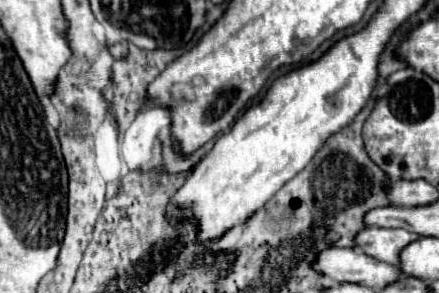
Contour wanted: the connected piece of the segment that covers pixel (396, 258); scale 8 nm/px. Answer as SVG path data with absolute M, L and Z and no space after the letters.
M368 227L356 237L356 245L370 257L400 265L400 253L406 245L416 241L418 235L410 233L406 229L380 229L380 227Z

